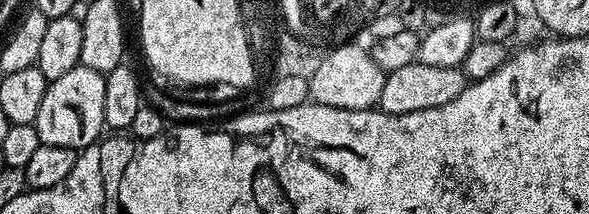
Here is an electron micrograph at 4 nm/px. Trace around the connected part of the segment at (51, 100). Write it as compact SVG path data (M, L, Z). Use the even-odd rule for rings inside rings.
M80 63L69 70L69 74L61 74L61 78L50 81L34 122L39 143L82 150L100 139L105 132L106 81L104 73L89 70Z

